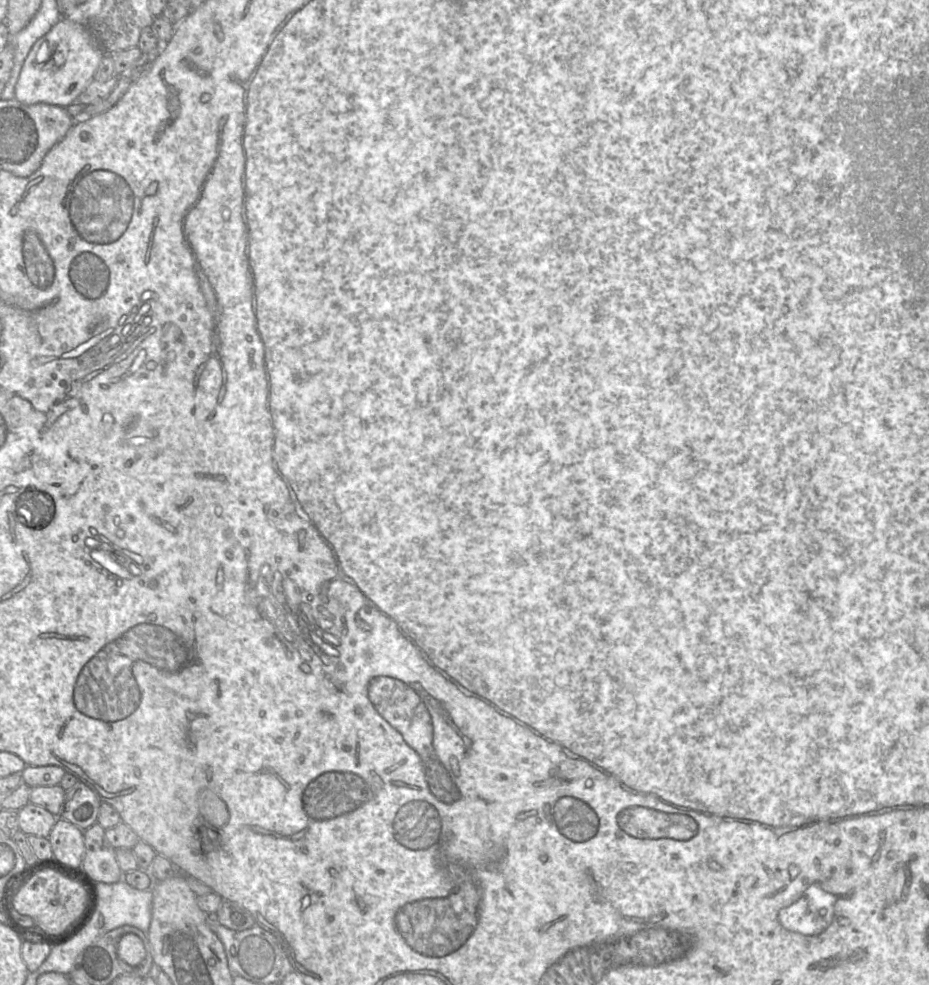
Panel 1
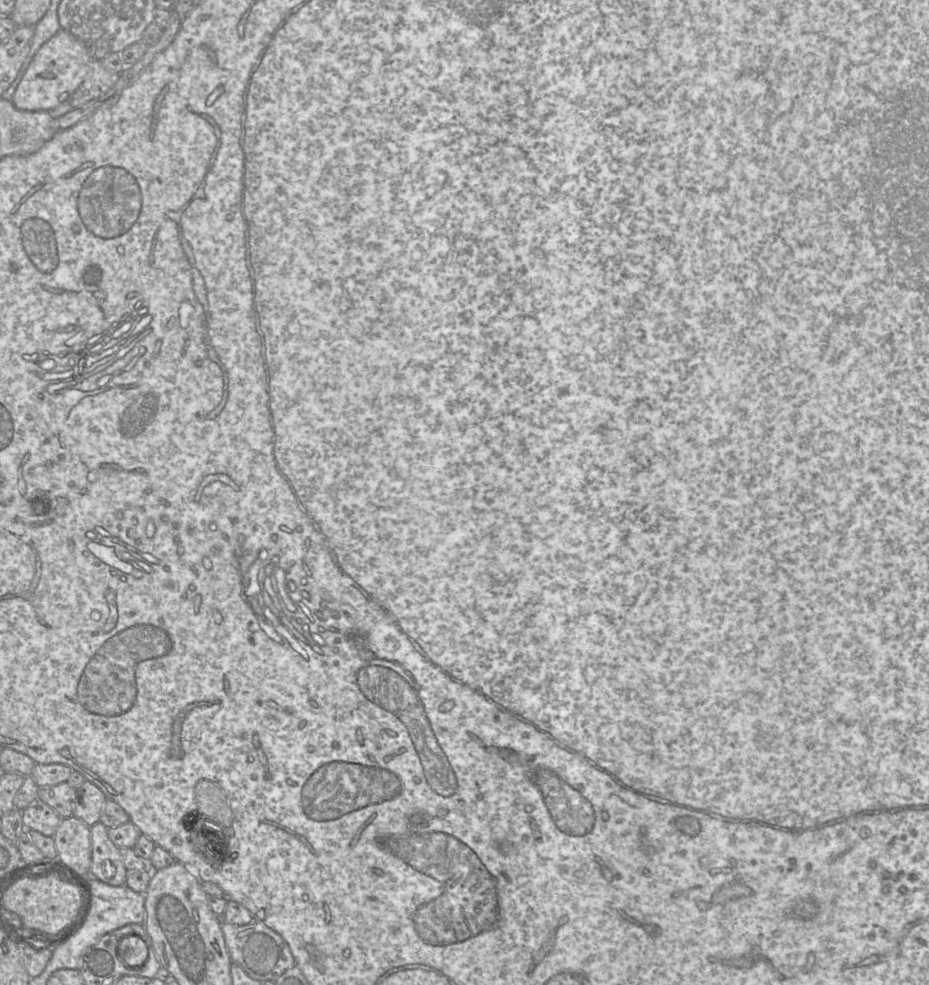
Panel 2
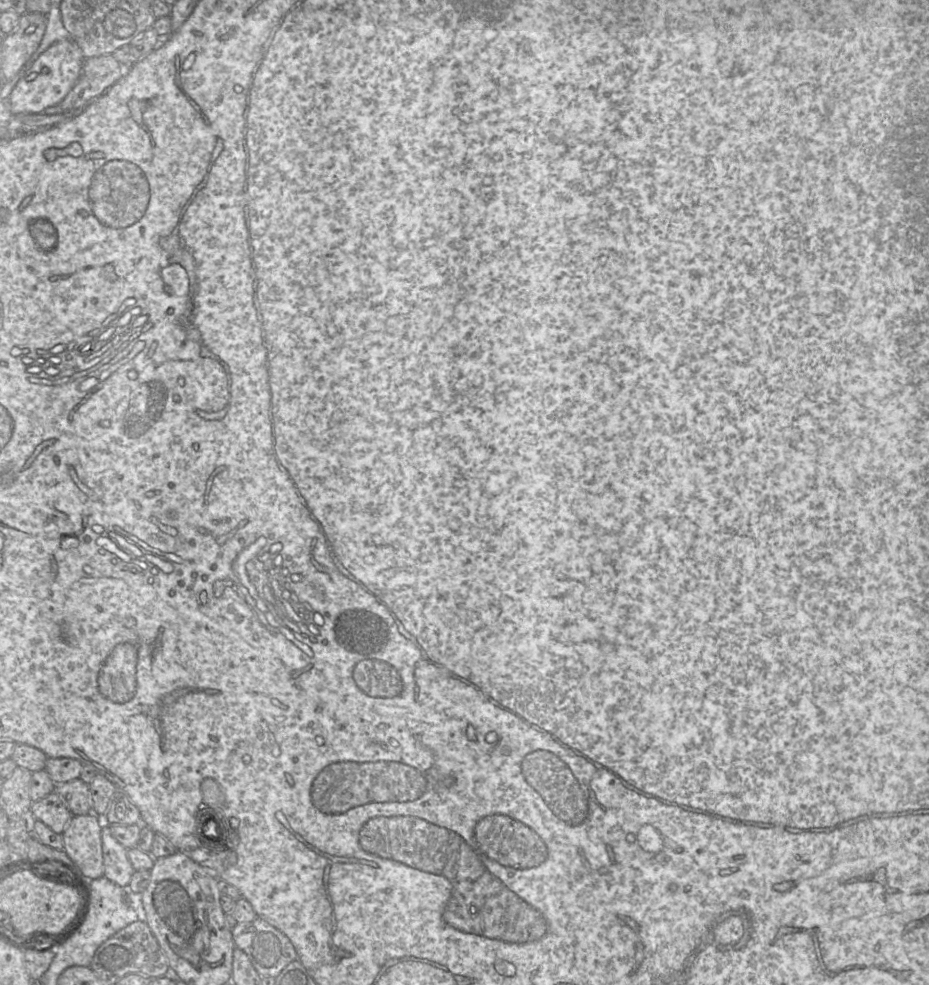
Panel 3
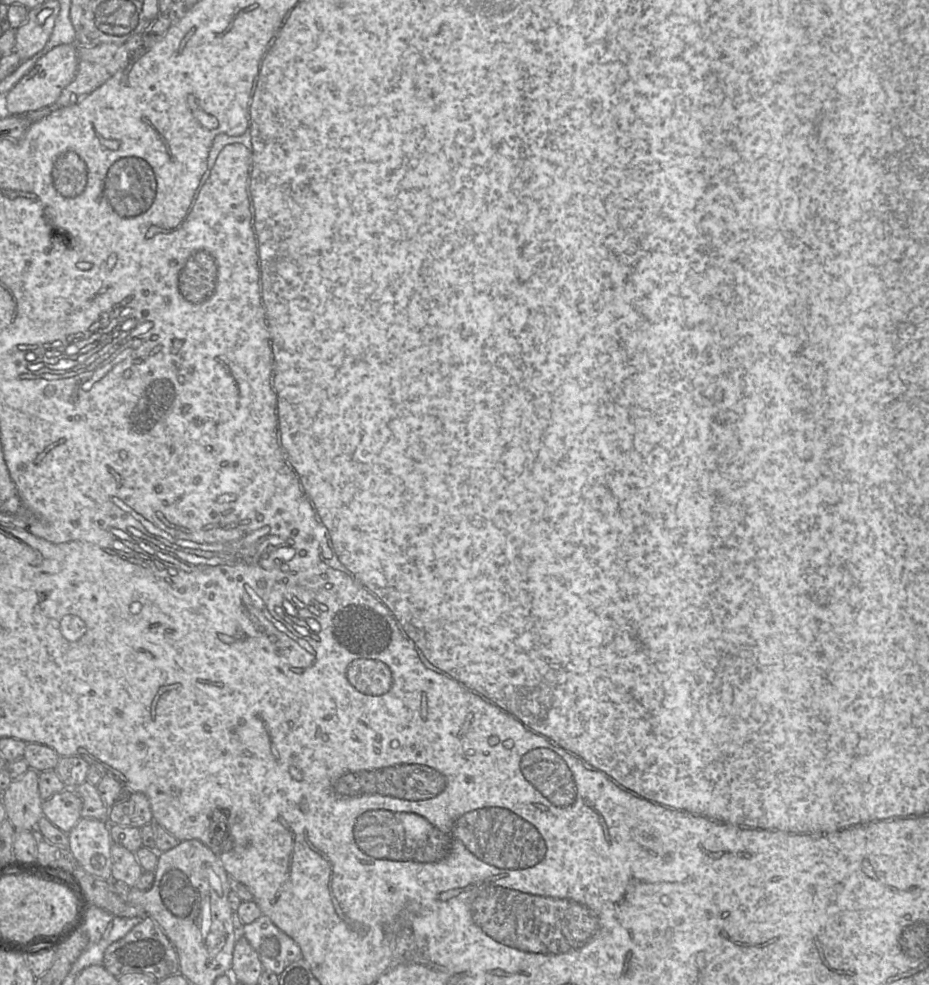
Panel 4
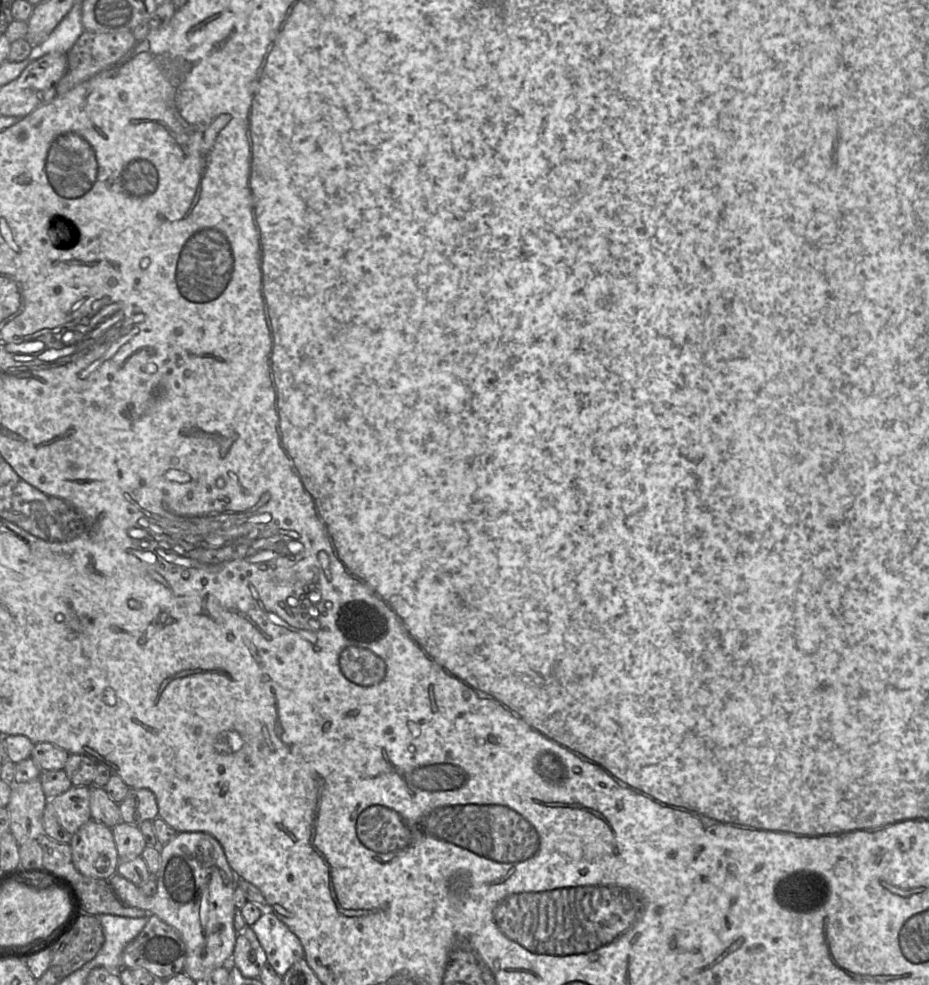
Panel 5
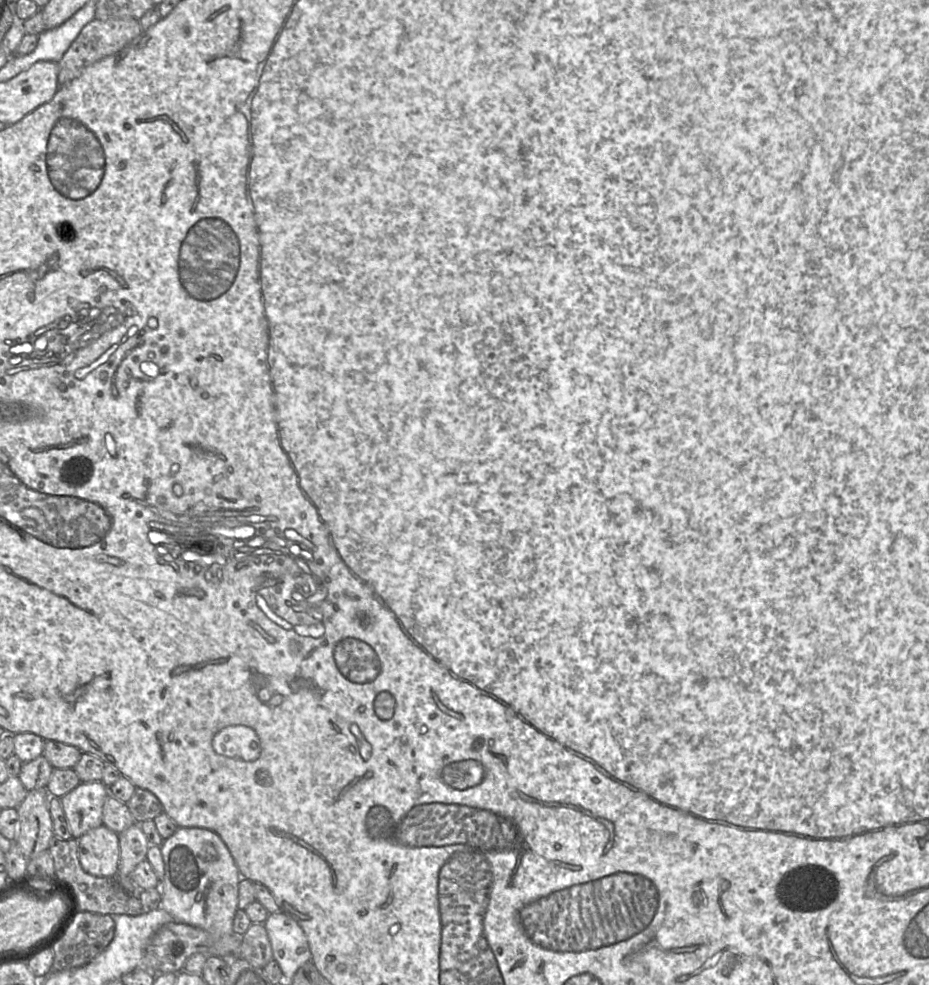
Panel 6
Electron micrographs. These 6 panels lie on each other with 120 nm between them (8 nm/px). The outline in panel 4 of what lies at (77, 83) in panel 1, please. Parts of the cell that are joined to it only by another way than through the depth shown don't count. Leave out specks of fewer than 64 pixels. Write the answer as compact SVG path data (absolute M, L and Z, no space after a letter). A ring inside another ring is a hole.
M62 44L42 56L21 80L6 94L10 115L24 115L54 104L62 91L73 81L78 68L78 45Z

